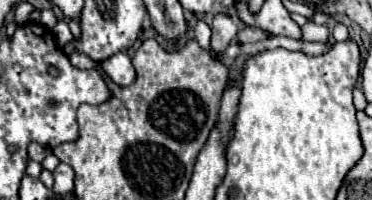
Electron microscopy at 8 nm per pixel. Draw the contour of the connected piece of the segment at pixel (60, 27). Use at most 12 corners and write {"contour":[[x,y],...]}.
{"contour":[[63,21],[53,27],[53,35],[59,45],[73,39],[67,23]]}

